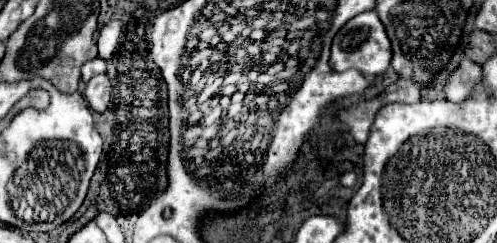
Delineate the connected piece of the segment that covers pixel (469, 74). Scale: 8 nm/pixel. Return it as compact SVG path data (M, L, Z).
M462 59L462 63L456 67L456 71L452 71L448 75L444 93L450 101L460 103L462 99L468 97L470 89L474 87L474 83L478 83L478 79L480 79L480 65L470 59Z

